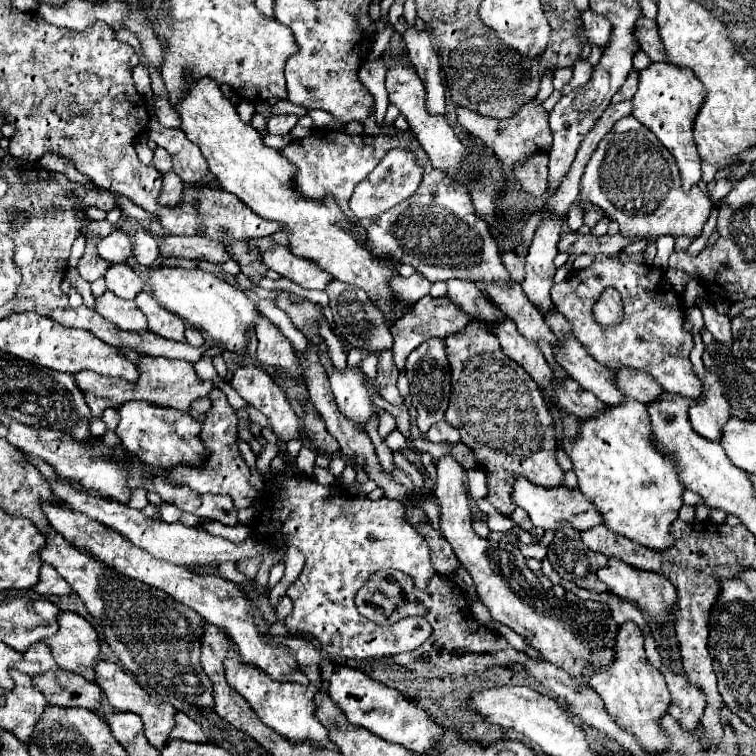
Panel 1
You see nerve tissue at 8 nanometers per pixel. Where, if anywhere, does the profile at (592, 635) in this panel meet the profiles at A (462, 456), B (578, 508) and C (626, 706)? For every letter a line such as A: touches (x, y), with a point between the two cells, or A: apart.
A: touches (457, 461)
B: apart
C: touches (605, 664)

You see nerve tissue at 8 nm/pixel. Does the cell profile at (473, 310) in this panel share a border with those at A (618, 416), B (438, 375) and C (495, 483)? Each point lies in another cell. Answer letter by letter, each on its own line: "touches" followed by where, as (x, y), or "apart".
A: apart
B: apart
C: touches (481, 320)

